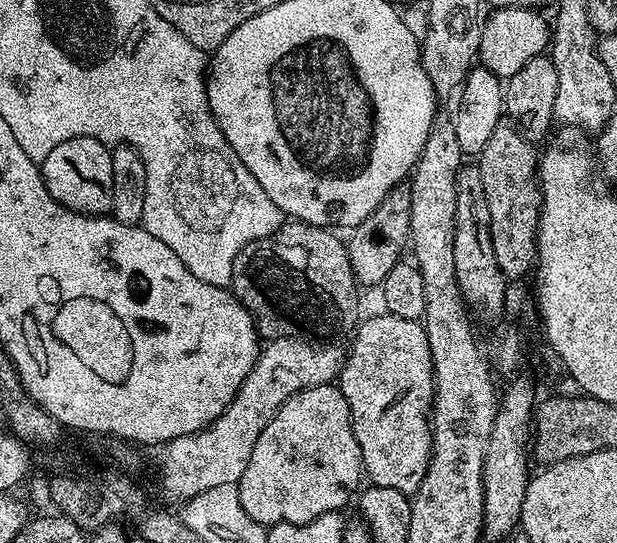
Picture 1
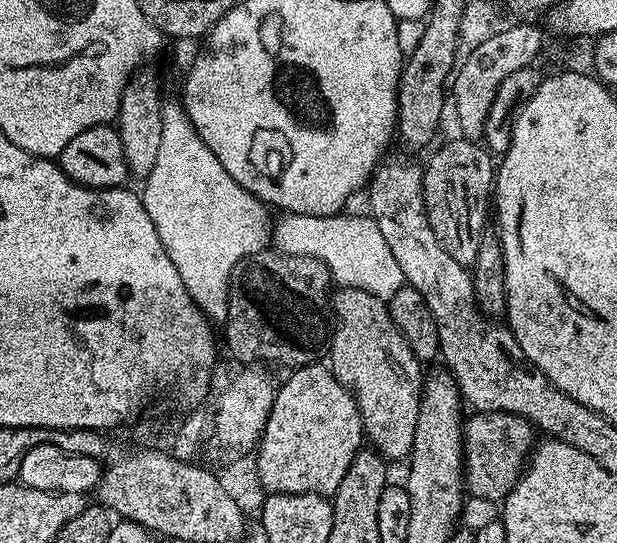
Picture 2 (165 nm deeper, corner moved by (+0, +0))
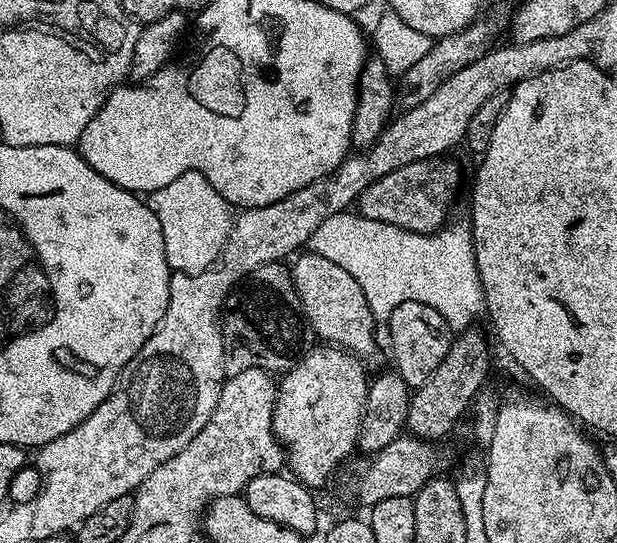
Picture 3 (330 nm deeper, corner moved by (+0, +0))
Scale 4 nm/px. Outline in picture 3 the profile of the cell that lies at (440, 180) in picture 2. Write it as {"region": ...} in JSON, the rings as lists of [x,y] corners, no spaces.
{"region":[[[450,158],[419,160],[378,178],[373,184],[366,186],[366,190],[362,190],[358,201],[359,215],[423,236],[437,232],[449,223],[448,211],[460,188],[460,168],[448,159]]]}

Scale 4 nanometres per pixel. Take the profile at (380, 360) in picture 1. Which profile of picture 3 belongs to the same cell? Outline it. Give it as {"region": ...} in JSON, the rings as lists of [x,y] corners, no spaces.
{"region":[[[311,250],[301,251],[291,261],[290,271],[296,293],[304,307],[304,316],[313,333],[319,339],[320,336],[324,339],[321,341],[331,342],[346,352],[367,358],[376,348],[378,321],[372,314],[366,294],[362,294],[362,286],[358,286],[358,282],[354,282],[354,278],[350,278],[342,266],[334,266],[334,262]]]}

